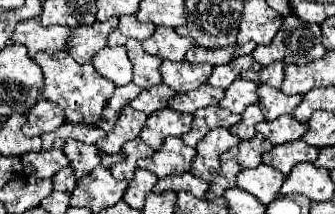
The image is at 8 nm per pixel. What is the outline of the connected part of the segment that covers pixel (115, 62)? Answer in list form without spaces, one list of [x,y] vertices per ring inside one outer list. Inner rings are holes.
[[[103,47],[95,53],[93,67],[101,77],[113,81],[117,87],[131,83],[133,69],[125,47]]]

